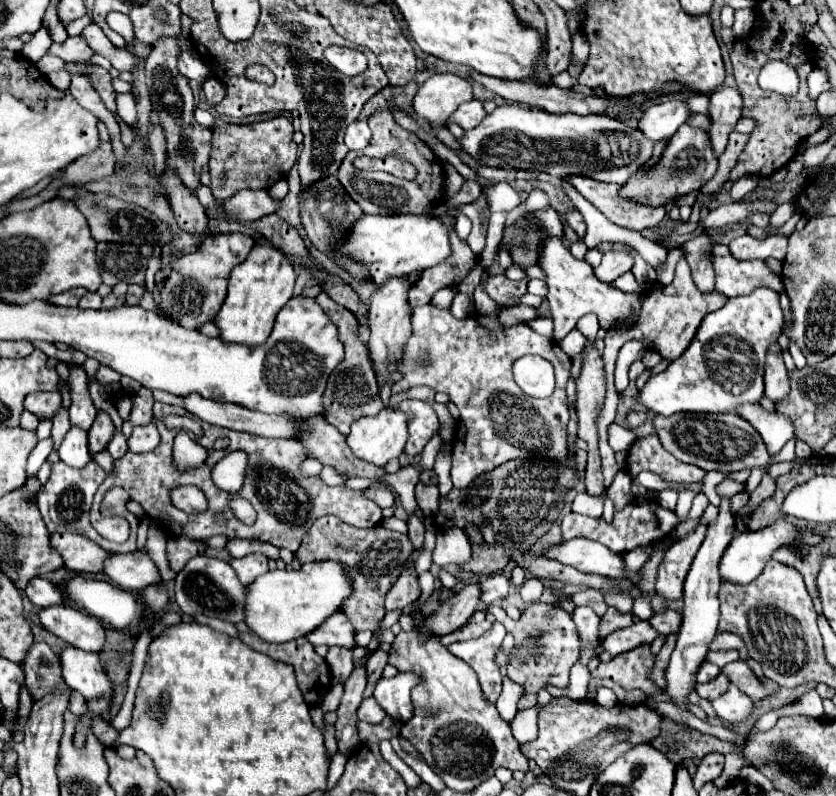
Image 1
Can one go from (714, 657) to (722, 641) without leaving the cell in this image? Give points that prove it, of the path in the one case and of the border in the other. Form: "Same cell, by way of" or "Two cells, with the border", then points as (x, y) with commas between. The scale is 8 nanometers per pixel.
Two cells, with the border (709, 651), (719, 652), (724, 650), (738, 650), (739, 659)

